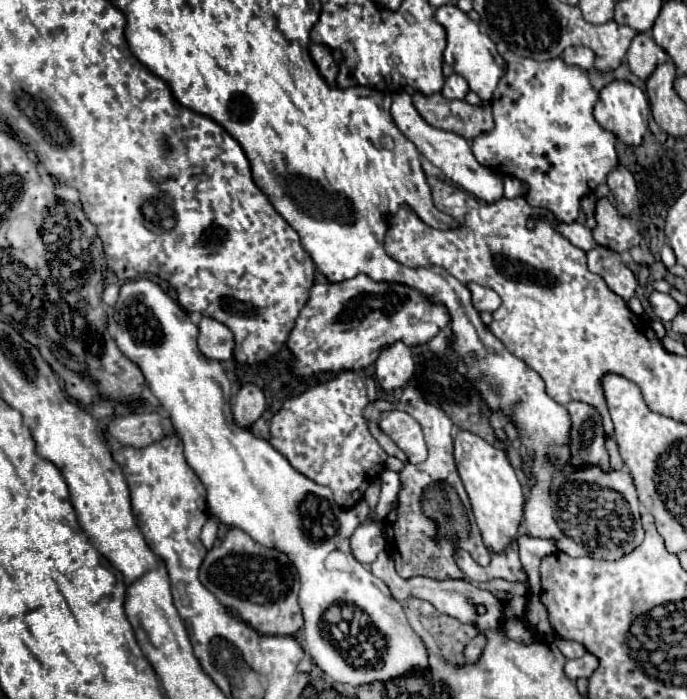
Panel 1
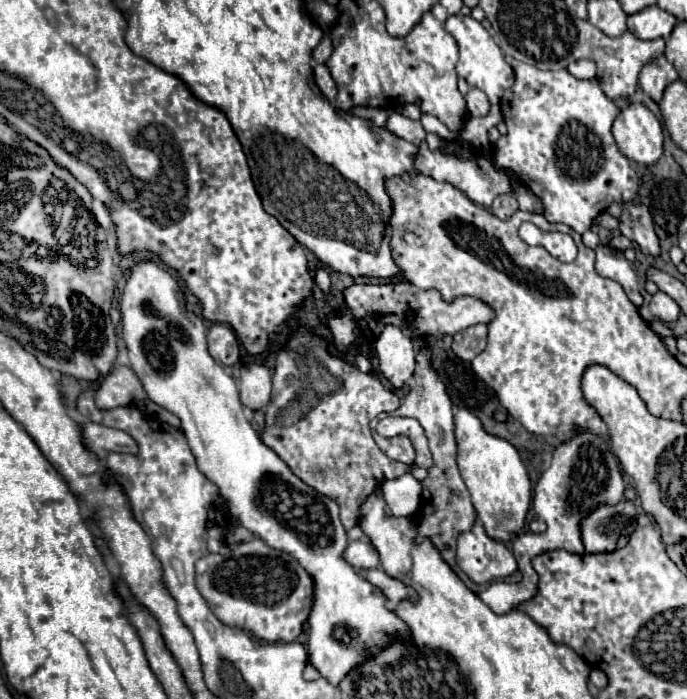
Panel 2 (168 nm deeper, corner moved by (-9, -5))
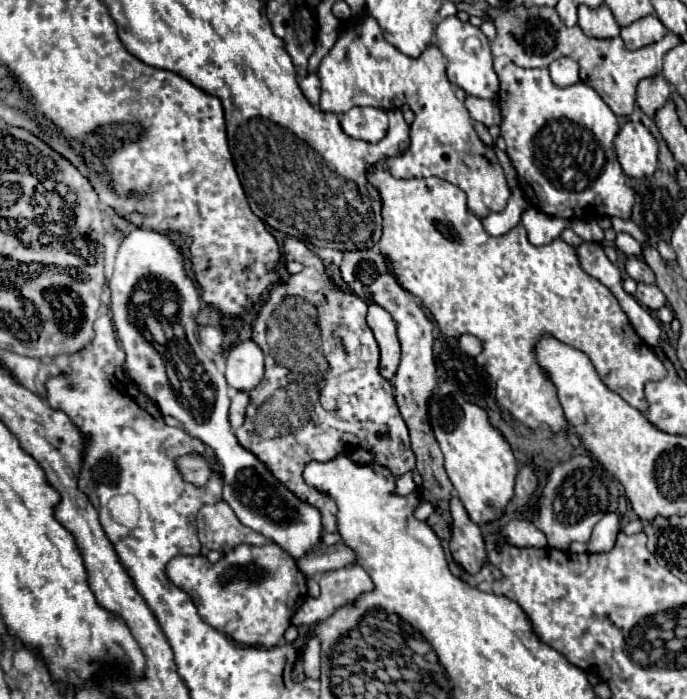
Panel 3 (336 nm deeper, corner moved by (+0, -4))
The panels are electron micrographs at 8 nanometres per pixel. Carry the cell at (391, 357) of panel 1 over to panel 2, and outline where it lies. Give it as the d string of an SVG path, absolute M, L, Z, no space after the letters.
M385 326L381 338L375 342L379 370L383 376L395 386L401 388L415 372L415 346L413 340L407 338L401 328Z

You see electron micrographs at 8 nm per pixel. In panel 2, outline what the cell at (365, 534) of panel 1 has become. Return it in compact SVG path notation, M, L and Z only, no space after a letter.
M367 538L349 542L349 546L347 546L343 556L355 570L377 568L379 566L379 554L377 554L375 546L371 546L371 542Z

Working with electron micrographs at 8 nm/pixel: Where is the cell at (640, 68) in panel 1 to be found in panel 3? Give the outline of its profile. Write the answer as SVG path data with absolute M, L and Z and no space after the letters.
M662 75L644 79L638 85L636 103L648 117L654 117L654 113L658 109L662 109L662 105L666 105L668 99L670 99L670 85L666 83L666 79Z

